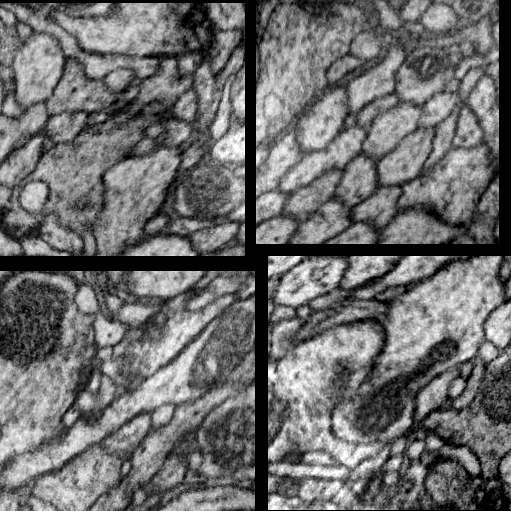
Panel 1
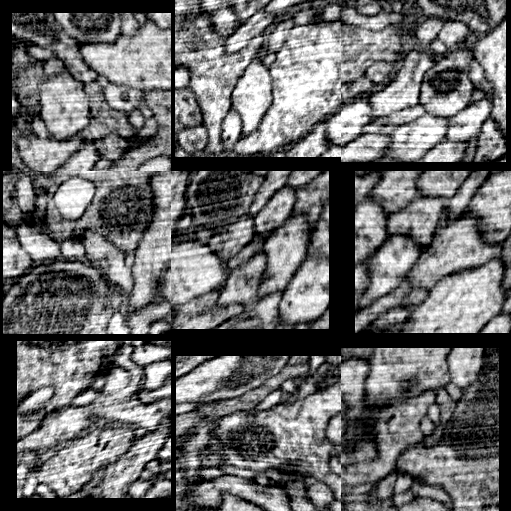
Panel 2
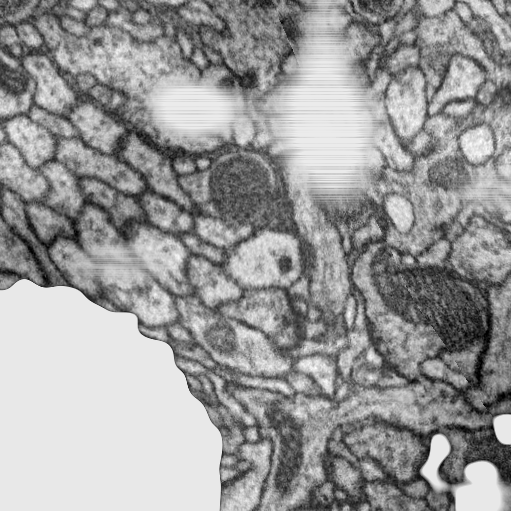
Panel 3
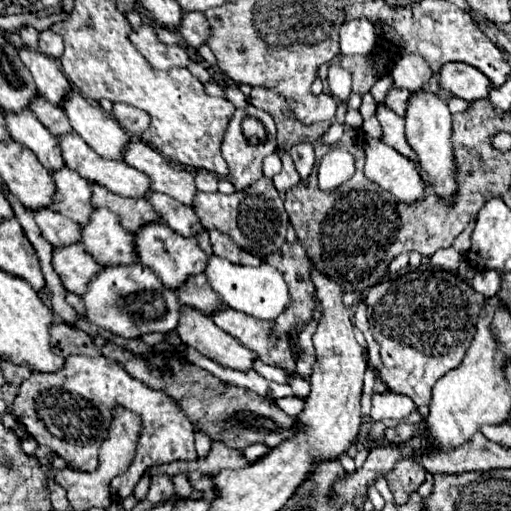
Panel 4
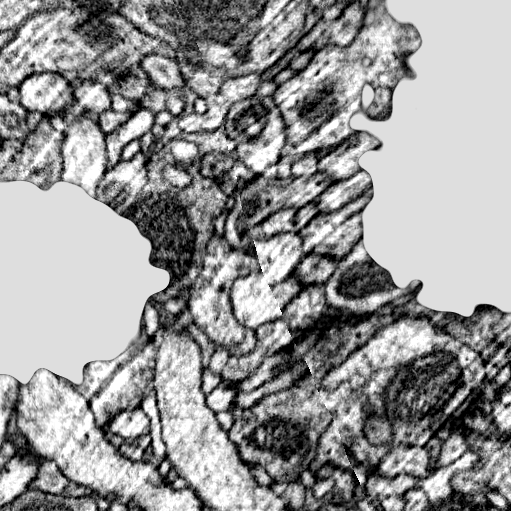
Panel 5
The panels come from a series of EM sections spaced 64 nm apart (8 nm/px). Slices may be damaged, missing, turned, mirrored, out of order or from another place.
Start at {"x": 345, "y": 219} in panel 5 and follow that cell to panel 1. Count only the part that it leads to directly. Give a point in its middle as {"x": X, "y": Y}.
{"x": 268, "y": 238}

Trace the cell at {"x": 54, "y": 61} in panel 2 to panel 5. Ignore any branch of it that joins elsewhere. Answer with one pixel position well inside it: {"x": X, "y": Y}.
{"x": 93, "y": 97}

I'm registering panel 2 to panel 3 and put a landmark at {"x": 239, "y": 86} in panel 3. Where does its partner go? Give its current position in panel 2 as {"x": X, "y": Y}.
{"x": 229, "y": 93}

